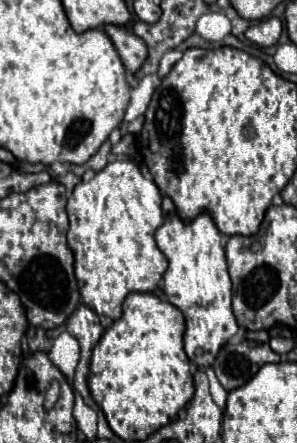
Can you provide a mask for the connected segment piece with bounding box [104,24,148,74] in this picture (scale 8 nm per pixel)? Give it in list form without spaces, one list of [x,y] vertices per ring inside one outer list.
[[[106,24],[104,26],[106,34],[110,36],[110,40],[114,42],[120,58],[122,58],[122,64],[128,72],[136,72],[142,62],[146,60],[146,46],[144,46],[144,40],[138,38],[136,34],[132,34],[130,30],[126,30],[124,26],[114,26],[114,24]]]

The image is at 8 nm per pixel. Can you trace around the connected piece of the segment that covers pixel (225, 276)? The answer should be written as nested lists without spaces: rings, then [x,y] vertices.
[[[200,214],[192,222],[168,216],[156,230],[156,244],[170,262],[164,272],[164,294],[186,318],[184,352],[198,368],[206,370],[212,366],[224,344],[238,332],[238,324],[232,314],[232,282],[220,232],[208,214]]]

